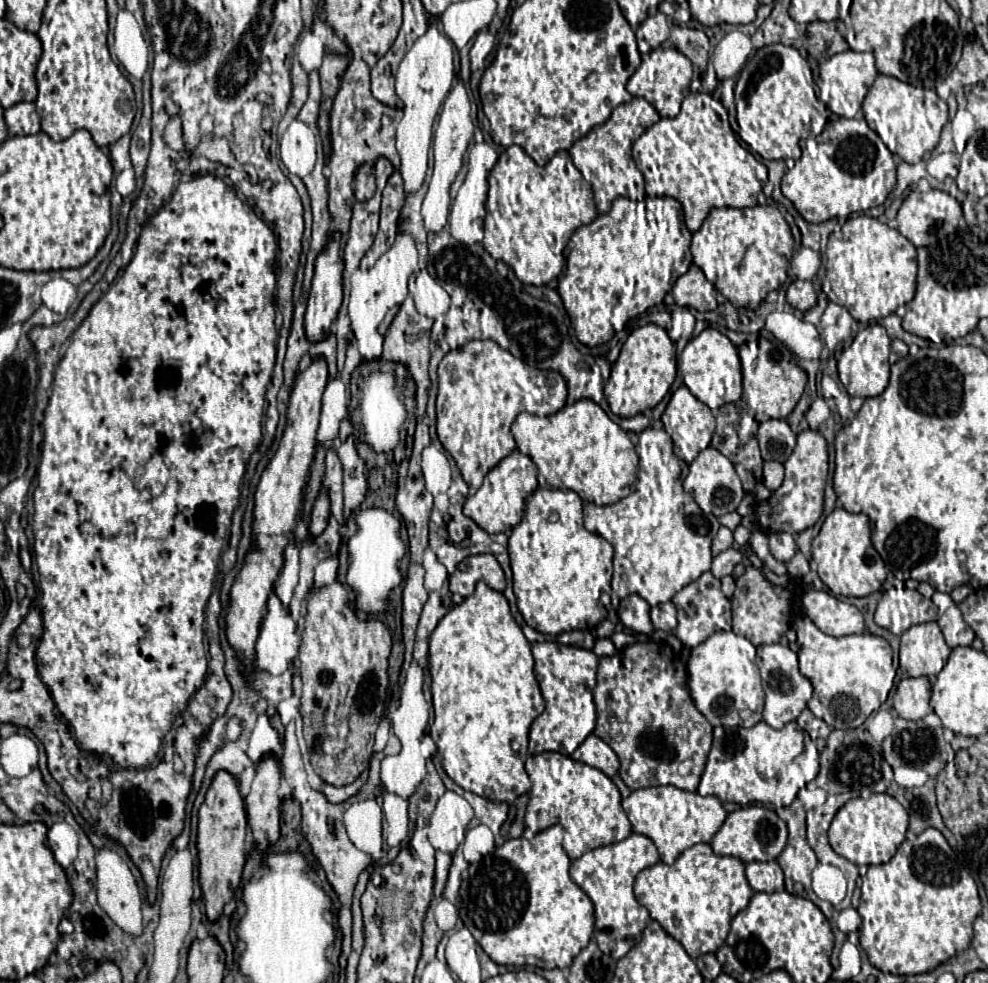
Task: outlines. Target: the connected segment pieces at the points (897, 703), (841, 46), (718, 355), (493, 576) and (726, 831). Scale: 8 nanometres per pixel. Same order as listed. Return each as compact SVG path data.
M908 677L898 683L894 695L894 709L900 717L916 721L926 717L930 709L930 681L928 677Z
M814 21L808 25L808 53L818 59L826 61L828 57L842 53L848 49L848 43L844 35L838 31L836 21L824 23L824 21Z
M706 327L698 337L694 337L678 357L677 369L690 393L710 409L718 409L742 397L742 369L738 351L732 341L718 329Z
M490 553L472 555L472 557L466 557L464 561L460 561L456 571L450 575L450 591L458 593L462 597L468 597L480 579L484 579L486 585L496 591L504 591L504 587L506 587L504 571L498 565L496 557Z
M748 805L748 807L740 807L736 811L732 811L724 825L720 827L720 831L714 835L712 839L712 849L716 855L732 855L742 859L744 863L750 861L774 861L784 845L786 845L786 823L770 809L758 807L758 805Z

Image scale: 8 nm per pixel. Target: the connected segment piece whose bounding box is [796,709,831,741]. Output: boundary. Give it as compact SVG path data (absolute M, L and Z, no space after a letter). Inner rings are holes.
M804 709L804 711L800 713L800 717L796 719L796 723L798 723L814 741L818 738L826 739L831 732L829 725L822 721L822 719L814 717L810 709Z

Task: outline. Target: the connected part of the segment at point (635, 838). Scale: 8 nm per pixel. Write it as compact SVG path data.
M632 833L628 839L620 843L612 843L584 853L570 865L570 877L592 899L596 909L596 925L594 925L596 943L600 945L600 951L608 953L612 959L624 957L636 945L644 927L650 921L650 913L636 901L632 885L642 869L652 867L658 861L660 857L656 845L648 837Z

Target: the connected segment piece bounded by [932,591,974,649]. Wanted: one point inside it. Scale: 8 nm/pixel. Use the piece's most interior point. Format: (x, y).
(957, 632)

